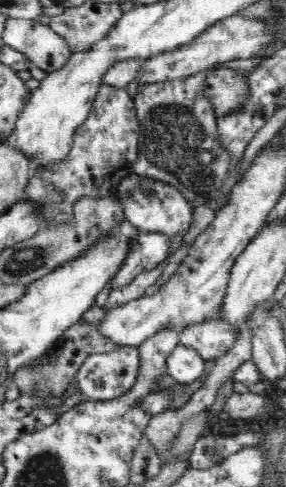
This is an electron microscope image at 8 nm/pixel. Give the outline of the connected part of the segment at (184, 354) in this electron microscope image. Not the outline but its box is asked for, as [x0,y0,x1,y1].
[166,343,205,384]

